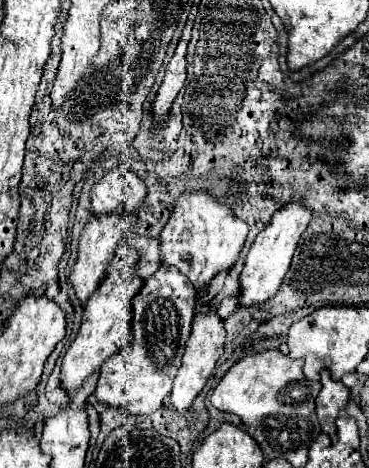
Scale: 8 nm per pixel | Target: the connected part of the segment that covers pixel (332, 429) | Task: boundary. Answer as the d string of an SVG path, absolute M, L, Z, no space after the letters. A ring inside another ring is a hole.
M322 370L322 390L316 398L316 414L322 426L322 432L330 436L330 440L336 440L336 418L338 412L348 404L350 390L342 384L330 378L330 372Z

